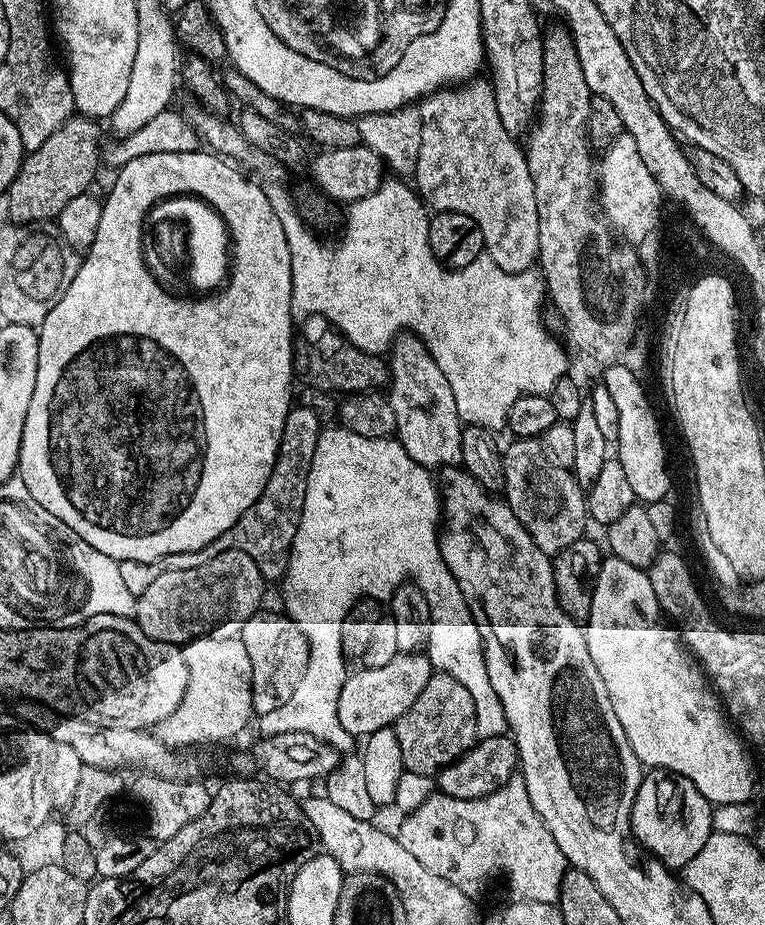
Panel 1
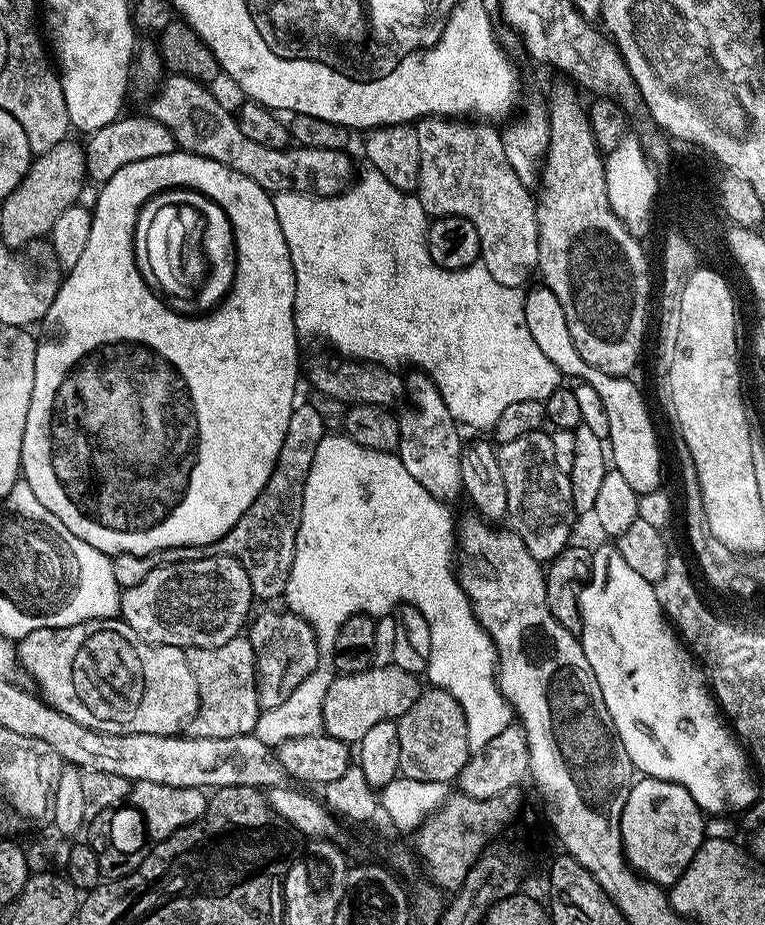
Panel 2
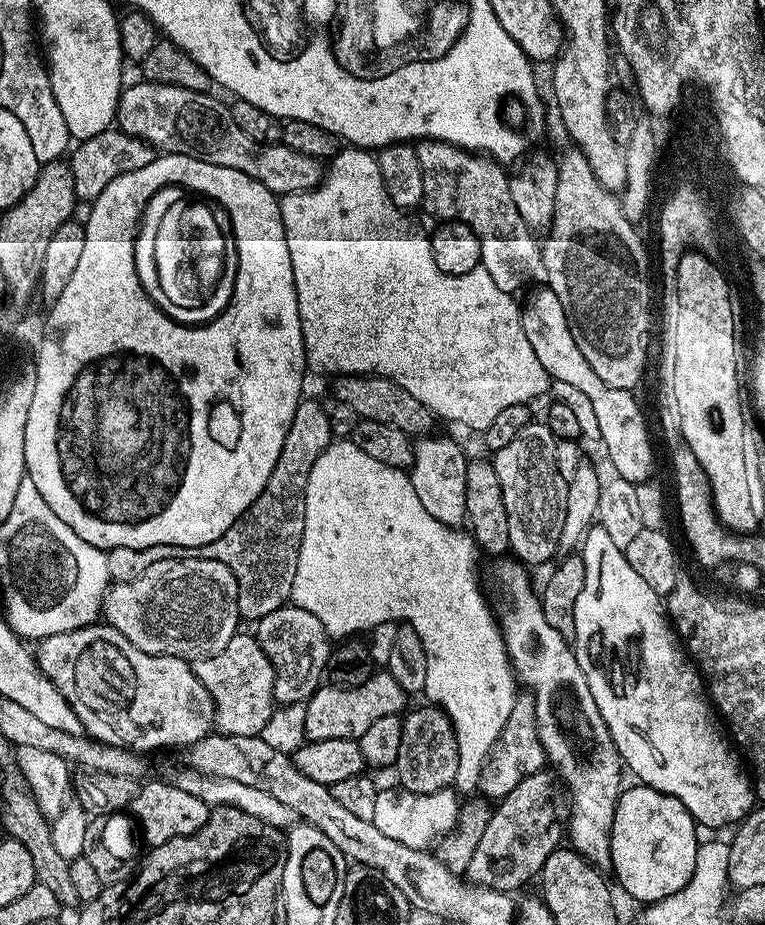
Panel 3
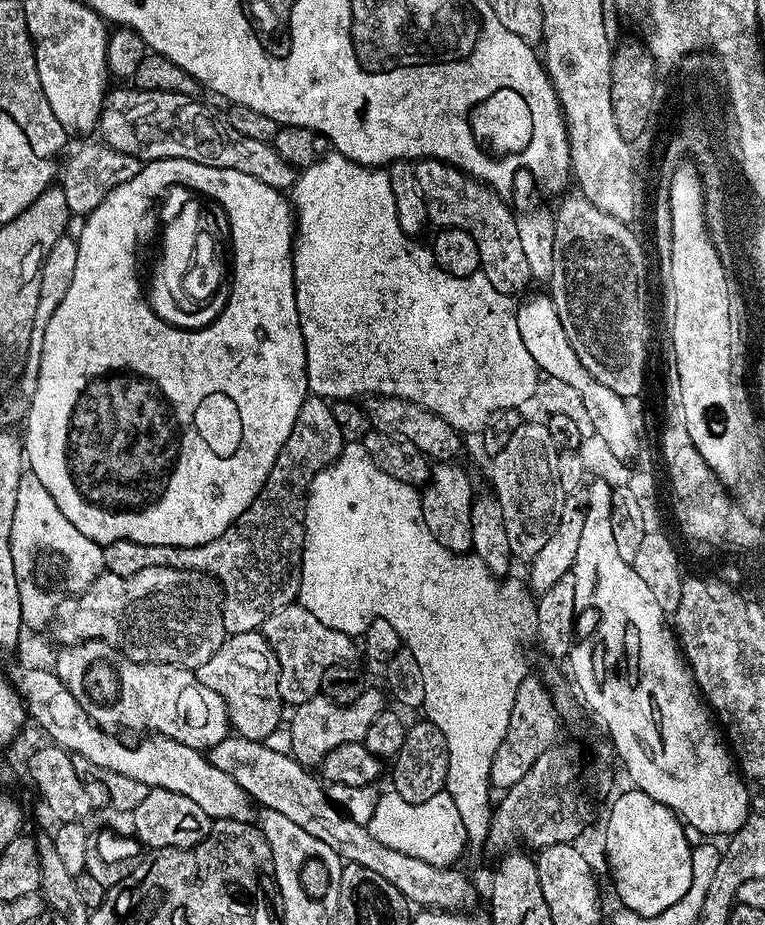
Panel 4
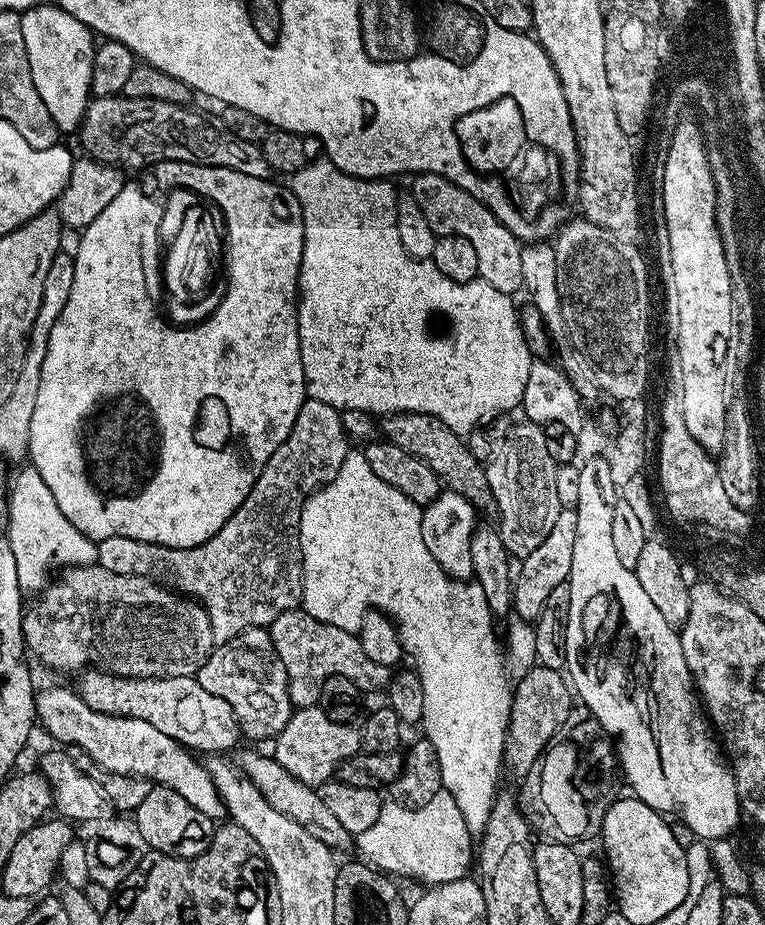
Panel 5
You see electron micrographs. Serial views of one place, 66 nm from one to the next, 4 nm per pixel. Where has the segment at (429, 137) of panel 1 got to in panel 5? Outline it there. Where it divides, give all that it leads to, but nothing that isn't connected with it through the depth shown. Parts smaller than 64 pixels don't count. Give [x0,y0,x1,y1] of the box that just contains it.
[410,172,524,294]

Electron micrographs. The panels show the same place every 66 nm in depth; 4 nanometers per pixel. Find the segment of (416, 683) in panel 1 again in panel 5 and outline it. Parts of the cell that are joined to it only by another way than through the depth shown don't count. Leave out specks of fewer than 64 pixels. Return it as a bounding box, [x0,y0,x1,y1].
[275,706,358,786]

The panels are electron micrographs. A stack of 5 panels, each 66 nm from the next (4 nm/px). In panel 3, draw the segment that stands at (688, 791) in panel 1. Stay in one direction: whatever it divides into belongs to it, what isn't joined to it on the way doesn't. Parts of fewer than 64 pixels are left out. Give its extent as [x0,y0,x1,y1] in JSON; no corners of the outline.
[610,783,698,905]

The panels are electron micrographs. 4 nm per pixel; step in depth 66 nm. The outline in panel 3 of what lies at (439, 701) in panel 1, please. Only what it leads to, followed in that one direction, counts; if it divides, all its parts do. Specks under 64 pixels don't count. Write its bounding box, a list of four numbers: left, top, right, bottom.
[394,706,458,794]

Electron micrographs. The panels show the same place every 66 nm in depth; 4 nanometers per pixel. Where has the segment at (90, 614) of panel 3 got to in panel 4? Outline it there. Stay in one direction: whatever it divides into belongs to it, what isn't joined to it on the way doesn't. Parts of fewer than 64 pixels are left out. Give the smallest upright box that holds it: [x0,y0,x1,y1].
[10,470,105,594]

